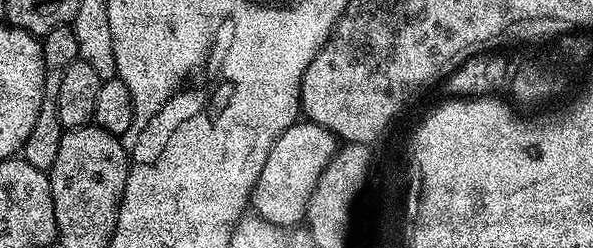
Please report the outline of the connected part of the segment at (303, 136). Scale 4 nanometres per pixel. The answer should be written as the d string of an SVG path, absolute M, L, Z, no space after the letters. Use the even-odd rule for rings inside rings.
M298 119L294 125L287 127L287 131L275 139L275 147L271 147L271 155L267 155L263 171L259 171L251 198L252 212L267 223L282 227L296 226L304 218L311 191L315 191L315 183L319 183L319 175L323 175L338 148L338 138L314 121Z

